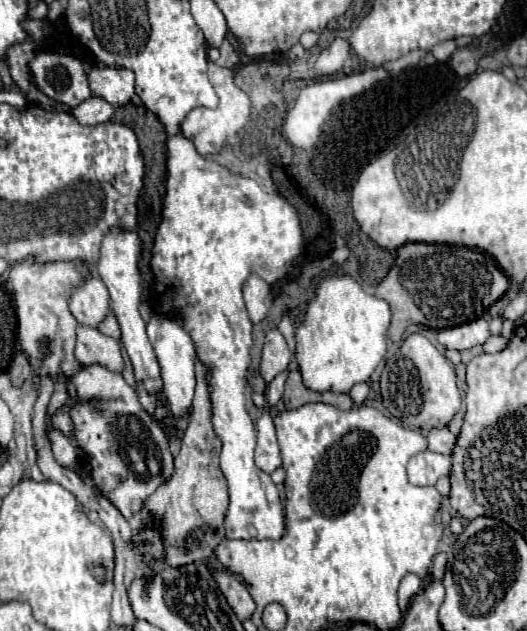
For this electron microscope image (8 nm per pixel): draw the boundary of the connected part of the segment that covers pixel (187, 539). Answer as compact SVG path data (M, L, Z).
M196 359L196 395L190 411L190 423L182 437L182 449L174 459L174 475L158 487L144 503L140 531L156 527L166 545L162 559L152 559L150 565L180 567L200 559L208 559L216 545L224 539L224 517L228 511L228 487L218 467L220 439L212 427L212 401L208 385L210 369Z

